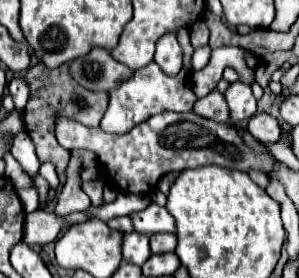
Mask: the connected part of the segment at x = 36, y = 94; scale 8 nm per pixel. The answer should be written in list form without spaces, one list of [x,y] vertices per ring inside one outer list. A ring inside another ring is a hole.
[[[39,62],[37,70],[29,68],[23,78],[27,80],[27,84],[31,88],[31,96],[29,96],[29,102],[25,106],[25,130],[33,138],[39,160],[41,162],[53,162],[57,166],[59,180],[65,182],[65,178],[67,178],[65,170],[67,170],[67,164],[69,164],[69,150],[59,146],[57,140],[55,140],[55,134],[53,134],[55,114],[73,118],[73,120],[77,120],[85,126],[99,126],[99,122],[105,114],[109,96],[107,96],[107,92],[91,92],[91,90],[85,90],[81,84],[77,84],[69,74],[67,64],[63,64],[55,70],[49,70],[49,68],[41,70],[41,62]]]

